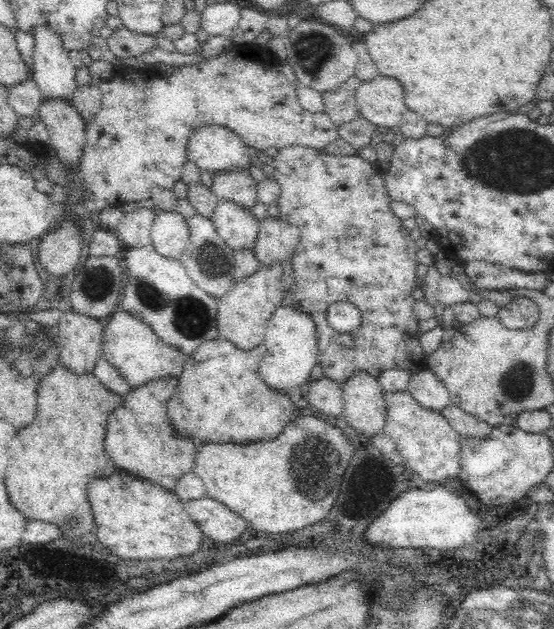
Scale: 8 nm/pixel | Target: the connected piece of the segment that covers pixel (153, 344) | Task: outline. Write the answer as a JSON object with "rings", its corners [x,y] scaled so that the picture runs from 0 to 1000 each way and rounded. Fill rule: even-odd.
{"rings":[[[213,490],[197,507],[190,509],[184,536],[184,566],[226,596],[233,620],[291,599],[321,601],[329,593],[334,561],[319,552],[301,548],[276,526],[273,517],[265,517],[255,504],[229,498],[226,491]]]}

